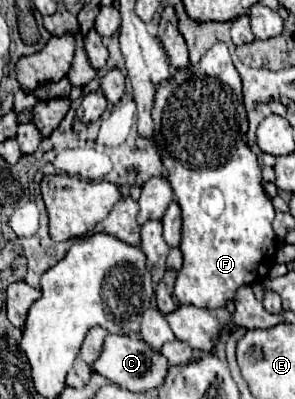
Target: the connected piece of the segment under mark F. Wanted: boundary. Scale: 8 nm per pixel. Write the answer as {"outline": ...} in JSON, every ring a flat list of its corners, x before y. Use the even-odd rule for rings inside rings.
{"outline":[[215,43,203,55,199,65,177,71,169,81,161,83,155,97,153,121,155,145,167,169,171,189,183,211,183,239,179,245,183,253,183,269,177,273,173,297,181,305,195,305,213,311,223,307,225,301,231,301,241,285,265,279,269,269,275,265,273,259,277,253,277,237,271,227,275,209,263,191,257,157,245,143,247,113,243,107,241,77,231,63,225,43]]}

